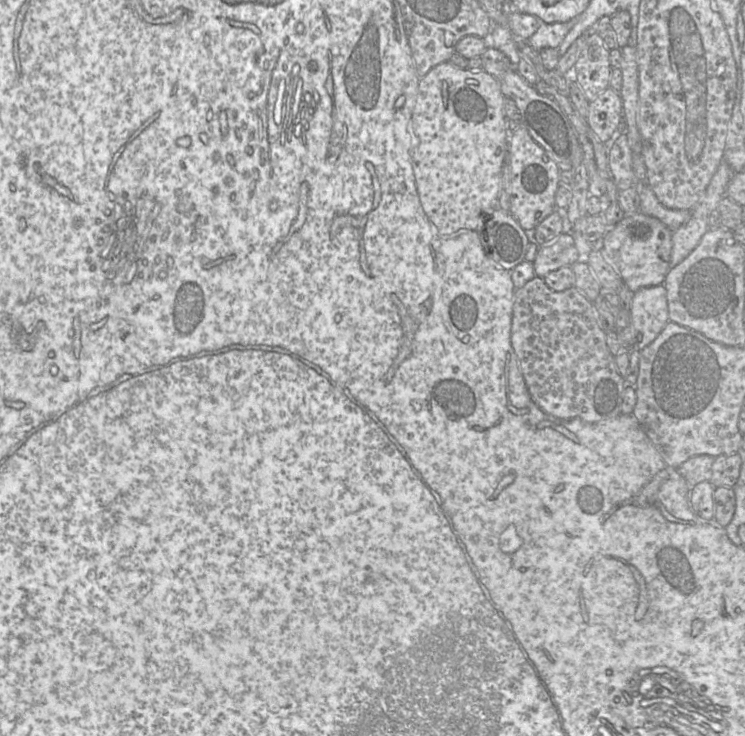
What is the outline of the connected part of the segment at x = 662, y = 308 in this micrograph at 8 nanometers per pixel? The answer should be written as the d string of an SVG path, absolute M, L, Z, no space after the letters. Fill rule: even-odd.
M649 286L634 292L630 315L635 333L635 348L642 350L657 338L669 322L665 287Z

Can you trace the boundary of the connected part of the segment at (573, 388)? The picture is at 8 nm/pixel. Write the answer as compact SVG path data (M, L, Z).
M535 276L523 287L516 289L511 343L526 388L543 412L562 420L581 420L587 423L599 423L622 415L621 403L626 381L617 371L615 356L608 349L606 332L599 324L593 302L576 287L553 291L542 277Z

